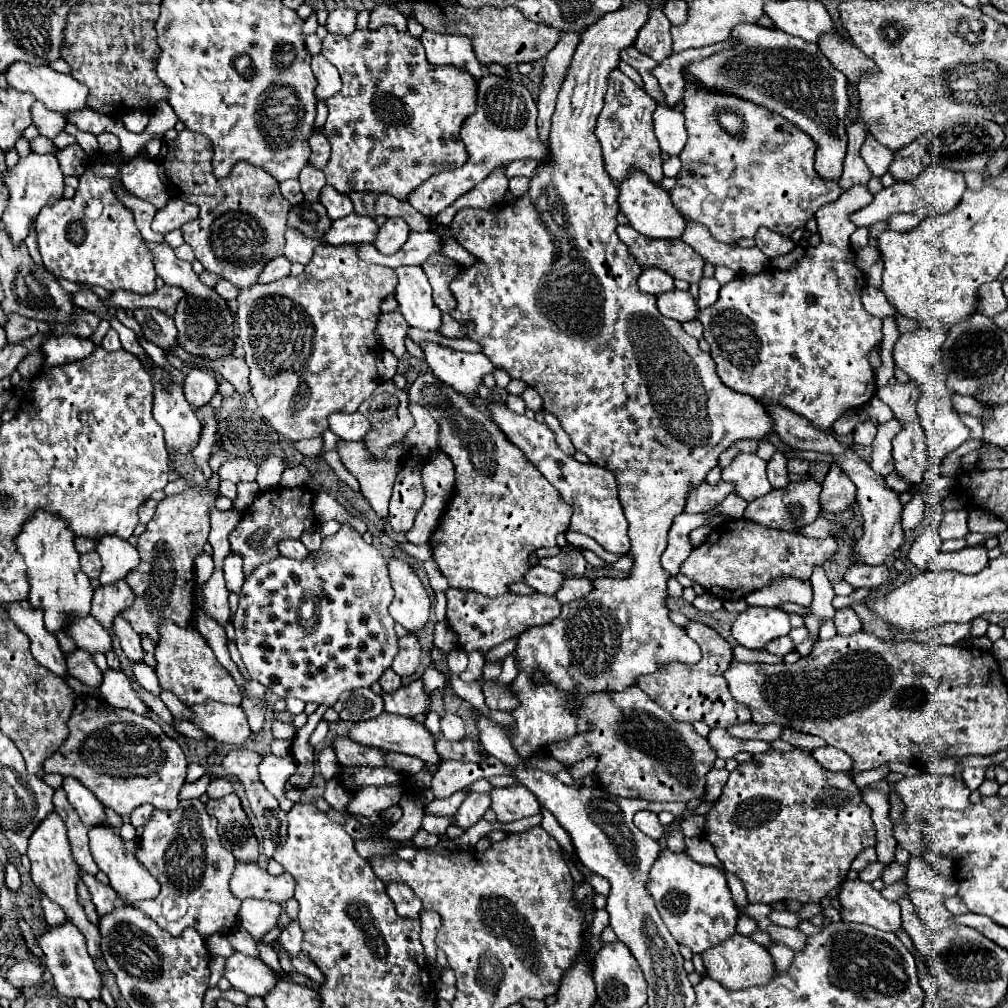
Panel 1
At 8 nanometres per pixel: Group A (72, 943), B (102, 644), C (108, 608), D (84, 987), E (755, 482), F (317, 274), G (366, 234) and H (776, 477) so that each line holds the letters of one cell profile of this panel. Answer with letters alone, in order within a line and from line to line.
A D
B
C
E
F
G
H

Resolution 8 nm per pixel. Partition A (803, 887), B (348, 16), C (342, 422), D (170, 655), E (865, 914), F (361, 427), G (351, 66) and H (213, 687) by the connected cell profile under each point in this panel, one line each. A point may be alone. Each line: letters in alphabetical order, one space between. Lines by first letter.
A
B
C F
D H
E
G

